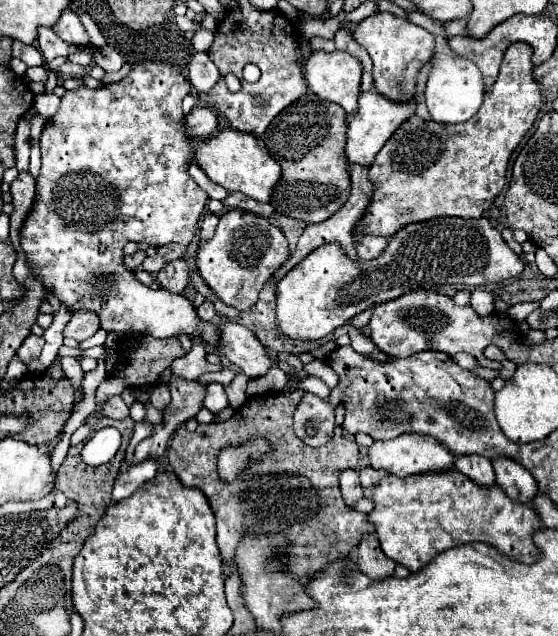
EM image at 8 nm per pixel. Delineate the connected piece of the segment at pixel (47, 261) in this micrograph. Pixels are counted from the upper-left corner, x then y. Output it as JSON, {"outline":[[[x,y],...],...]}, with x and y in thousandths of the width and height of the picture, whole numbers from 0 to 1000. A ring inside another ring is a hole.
{"outline":[[[251,97],[240,101],[240,110],[219,123],[208,132],[197,135],[183,135],[172,142],[161,138],[140,138],[140,142],[125,142],[111,151],[111,167],[104,170],[104,176],[97,179],[97,186],[90,186],[75,204],[72,214],[72,236],[75,236],[75,264],[65,283],[65,311],[61,321],[36,358],[36,384],[39,393],[47,399],[47,409],[57,421],[57,434],[72,443],[79,443],[79,450],[86,450],[86,459],[93,465],[100,465],[111,478],[118,478],[129,491],[143,491],[143,487],[158,487],[176,494],[179,500],[179,513],[190,522],[211,519],[211,522],[233,522],[233,519],[247,519],[254,525],[276,528],[276,531],[305,531],[315,528],[323,522],[337,525],[337,528],[355,528],[366,538],[376,538],[384,544],[391,544],[391,519],[380,506],[362,506],[348,487],[348,481],[326,465],[326,462],[308,462],[294,453],[272,456],[258,447],[247,443],[247,437],[240,434],[240,428],[229,428],[222,418],[222,384],[240,377],[240,381],[262,381],[262,384],[276,384],[276,387],[290,387],[301,381],[323,381],[323,384],[341,384],[348,368],[351,368],[351,352],[366,333],[373,305],[344,283],[344,277],[337,274],[337,261],[344,258],[344,245],[348,245],[348,223],[344,217],[333,211],[333,198],[330,198],[330,176],[326,176],[326,154],[333,148],[344,145],[341,129],[323,116],[323,110],[315,110],[312,104],[297,101],[297,97]],[[179,387],[186,387],[190,393],[183,396]]]}

